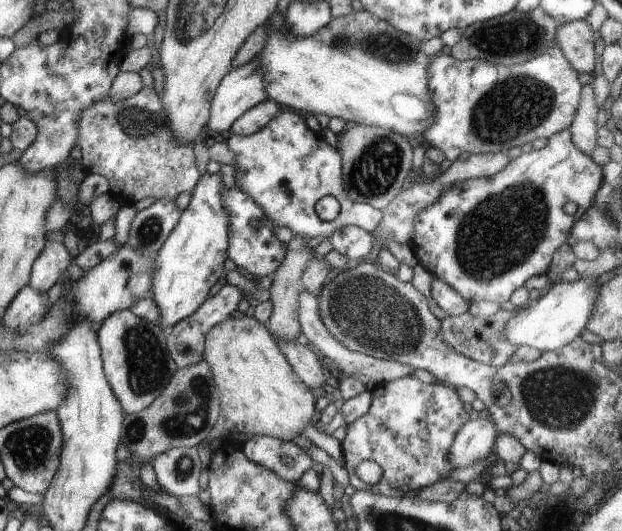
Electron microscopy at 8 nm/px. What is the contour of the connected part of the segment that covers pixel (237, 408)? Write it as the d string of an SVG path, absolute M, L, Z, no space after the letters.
M239 311L213 325L205 335L203 359L210 368L219 393L219 414L214 424L216 435L226 435L228 438L233 434L242 433L291 441L296 435L301 435L308 424L317 425L318 414L314 410L317 393L300 381L278 349L267 327L256 321L252 315Z

